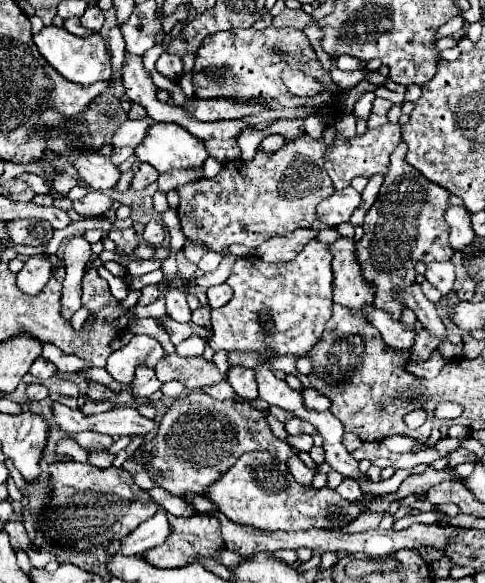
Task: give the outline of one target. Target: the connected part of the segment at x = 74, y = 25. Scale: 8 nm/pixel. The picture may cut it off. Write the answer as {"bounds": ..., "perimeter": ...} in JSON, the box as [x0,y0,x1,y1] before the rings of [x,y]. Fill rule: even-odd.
{"bounds":[64,17,96,37],"perimeter":[[[78,17],[68,19],[68,21],[64,23],[64,27],[66,27],[66,31],[70,31],[72,35],[78,35],[78,37],[90,37],[92,33],[96,33],[96,31],[88,31],[88,29],[84,29],[84,27],[80,25],[80,19],[78,19]]]}

